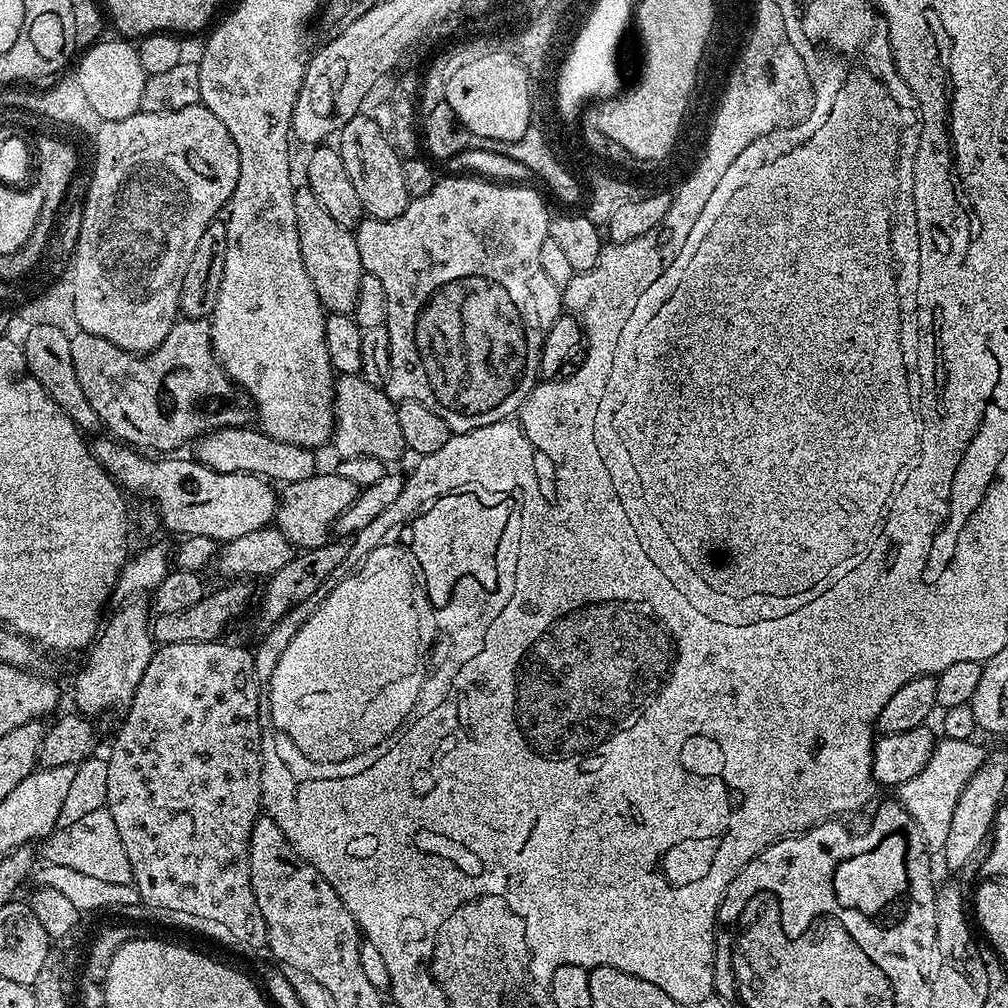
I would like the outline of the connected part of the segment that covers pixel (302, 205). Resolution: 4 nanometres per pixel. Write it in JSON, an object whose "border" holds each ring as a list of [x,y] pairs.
{"border":[[[306,186],[297,187],[292,197],[302,262],[306,266],[310,282],[314,282],[314,290],[321,304],[332,314],[351,313],[358,298],[360,276],[364,273],[355,235],[349,229],[338,226],[338,222],[330,218],[329,212],[322,207],[322,202],[318,202],[318,198],[314,198]]]}

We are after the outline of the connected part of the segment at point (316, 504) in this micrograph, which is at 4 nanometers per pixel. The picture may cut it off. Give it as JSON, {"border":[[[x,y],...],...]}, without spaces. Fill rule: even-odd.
{"border":[[[335,470],[317,471],[295,484],[283,485],[276,506],[275,527],[286,534],[288,541],[297,549],[317,548],[328,543],[337,518],[356,501],[357,495],[358,485],[350,482],[350,478],[342,478]]]}

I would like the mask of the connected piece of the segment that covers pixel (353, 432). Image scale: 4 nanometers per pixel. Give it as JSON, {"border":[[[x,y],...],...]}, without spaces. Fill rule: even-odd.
{"border":[[[362,375],[340,376],[334,384],[334,445],[337,457],[369,456],[385,462],[405,455],[396,404],[387,391],[376,388]]]}

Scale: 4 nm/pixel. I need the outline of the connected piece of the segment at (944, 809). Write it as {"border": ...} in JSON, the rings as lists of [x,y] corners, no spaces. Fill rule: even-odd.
{"border":[[[939,739],[935,743],[934,754],[924,770],[899,787],[899,803],[911,814],[918,828],[922,830],[924,844],[929,851],[943,851],[961,791],[984,761],[986,750],[976,743],[974,740]],[[924,820],[936,820],[936,824],[924,824]],[[928,828],[932,828],[932,832],[928,832]]]}

